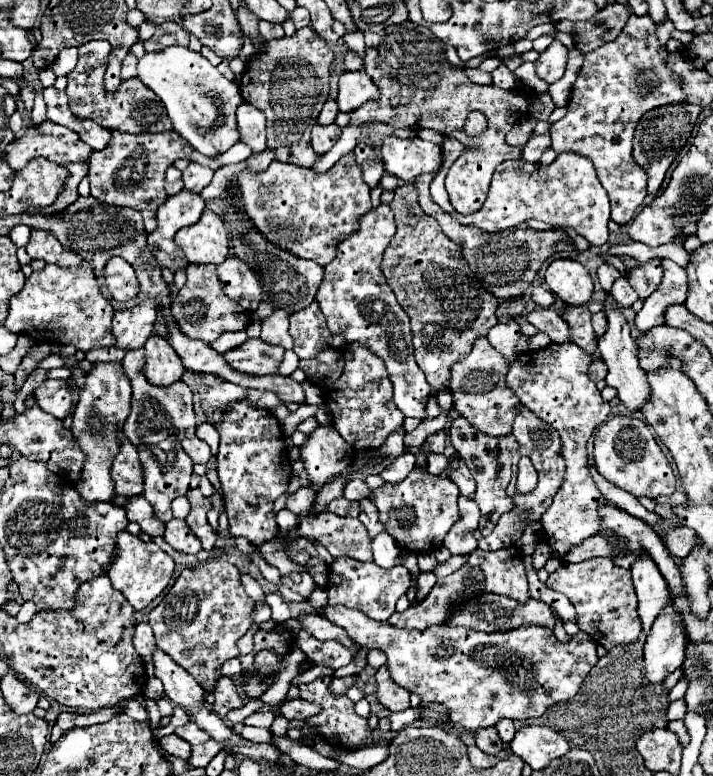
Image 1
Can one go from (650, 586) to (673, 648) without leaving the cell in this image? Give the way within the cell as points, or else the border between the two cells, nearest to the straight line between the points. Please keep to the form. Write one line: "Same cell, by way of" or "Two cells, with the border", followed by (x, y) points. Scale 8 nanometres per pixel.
Two cells, with the border (648, 635), (650, 635), (652, 626), (654, 625), (656, 618), (663, 612), (663, 609), (666, 609), (668, 606), (670, 606), (670, 604), (673, 604)

